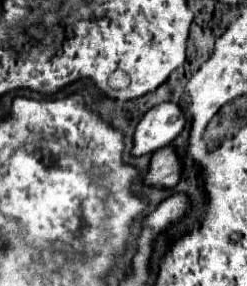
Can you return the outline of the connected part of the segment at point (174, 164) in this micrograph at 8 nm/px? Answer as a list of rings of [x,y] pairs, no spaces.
[[[167,145],[159,151],[153,153],[151,157],[151,169],[145,177],[145,181],[149,185],[155,185],[155,187],[175,187],[181,179],[181,169],[183,169],[183,163],[181,163],[181,157],[177,155],[177,151]]]

